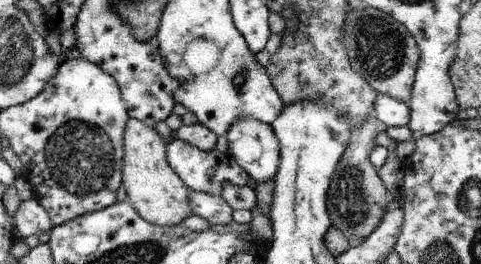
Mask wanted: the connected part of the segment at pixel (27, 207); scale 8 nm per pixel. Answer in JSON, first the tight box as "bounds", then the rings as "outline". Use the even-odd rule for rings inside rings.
{"bounds":[16,197,52,240],"outline":[[[36,197],[21,201],[20,207],[16,211],[16,233],[22,240],[29,235],[39,236],[52,228],[52,221],[50,221],[48,213],[38,203]]]}

